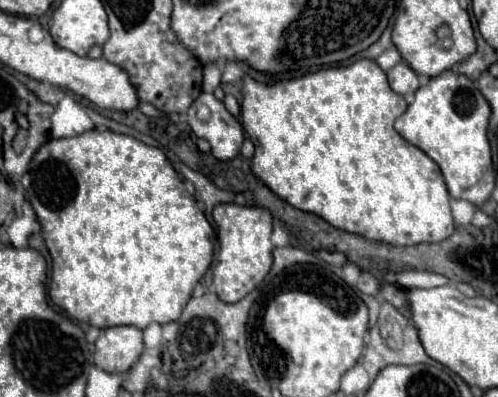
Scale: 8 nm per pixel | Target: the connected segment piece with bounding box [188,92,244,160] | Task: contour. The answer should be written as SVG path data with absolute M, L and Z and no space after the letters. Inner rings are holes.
M202 92L196 102L192 102L188 110L188 124L192 132L200 138L206 138L212 146L212 154L218 160L228 160L234 158L240 152L242 140L244 140L244 130L240 122L226 110L226 106L214 98L214 94ZM206 104L212 112L210 120L202 122L196 118L196 108Z

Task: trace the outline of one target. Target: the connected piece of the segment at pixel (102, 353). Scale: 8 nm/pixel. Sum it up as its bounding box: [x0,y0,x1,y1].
[94,326,144,374]

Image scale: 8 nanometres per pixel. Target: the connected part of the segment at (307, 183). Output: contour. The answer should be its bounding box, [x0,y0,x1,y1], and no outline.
[240,60,454,246]

